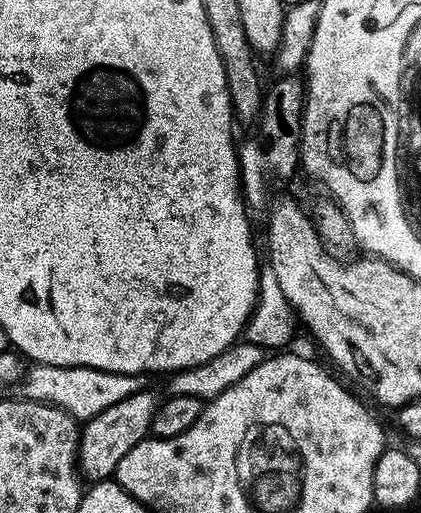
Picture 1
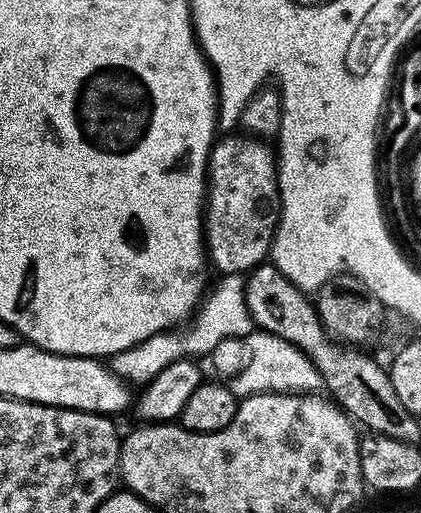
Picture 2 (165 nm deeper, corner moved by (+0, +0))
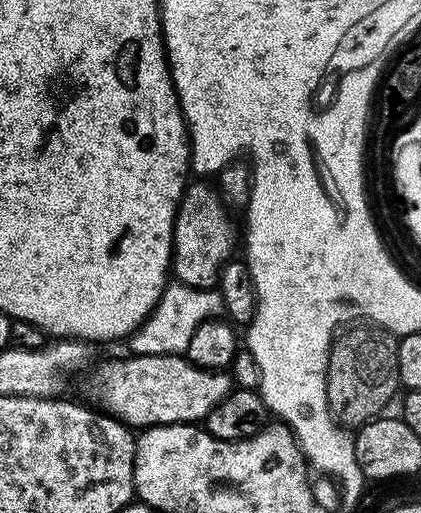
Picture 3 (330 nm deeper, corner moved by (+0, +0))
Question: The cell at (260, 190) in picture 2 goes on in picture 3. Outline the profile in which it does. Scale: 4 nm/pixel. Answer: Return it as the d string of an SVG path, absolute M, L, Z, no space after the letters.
M189 183L184 197L176 208L176 221L172 231L171 275L186 286L216 288L220 283L220 271L233 259L238 248L238 228L232 225L229 209L220 199L219 191L211 183Z

